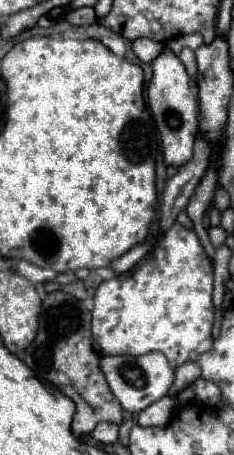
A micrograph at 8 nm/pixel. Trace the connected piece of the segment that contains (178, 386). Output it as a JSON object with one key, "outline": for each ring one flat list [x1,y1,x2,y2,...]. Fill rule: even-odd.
{"outline":[[186,362,186,364,178,366,178,368,176,368,176,380,174,380,168,396,170,396,170,398,176,398,176,394,182,392,186,386,190,386,198,376,200,376,200,366,198,366,198,362]]}

